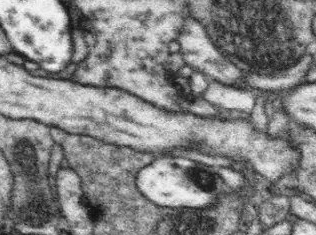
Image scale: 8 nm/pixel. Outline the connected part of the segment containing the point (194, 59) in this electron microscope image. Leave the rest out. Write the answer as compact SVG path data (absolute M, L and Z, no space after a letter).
M186 17L177 40L185 63L195 71L210 75L223 85L249 88L242 83L244 71L222 54L201 21Z

